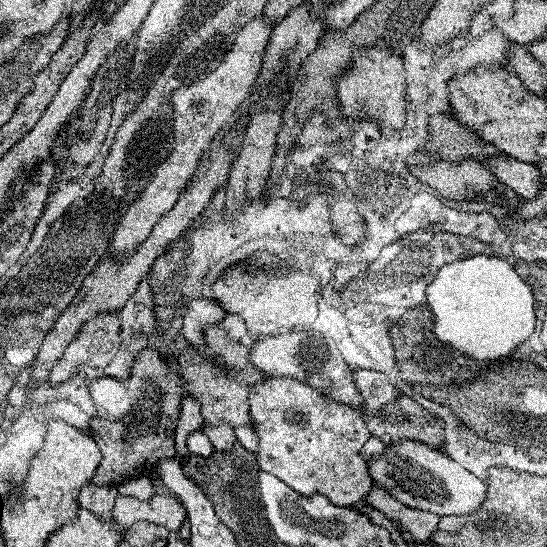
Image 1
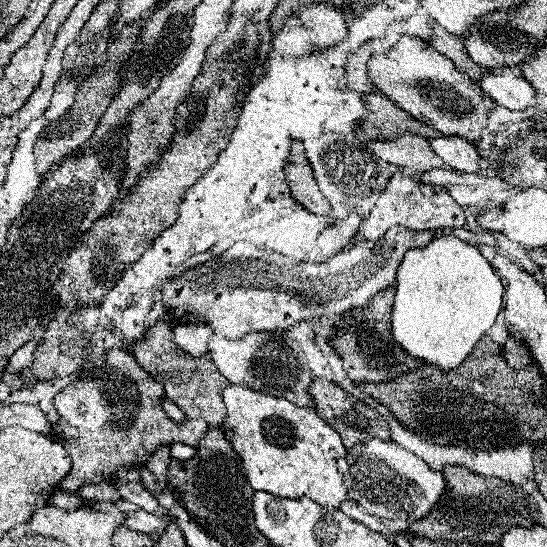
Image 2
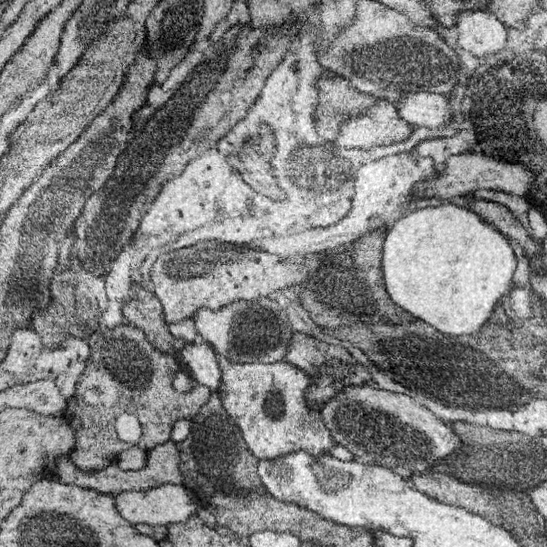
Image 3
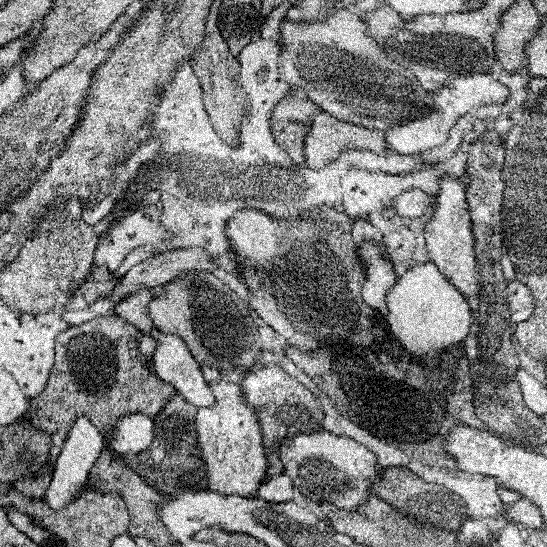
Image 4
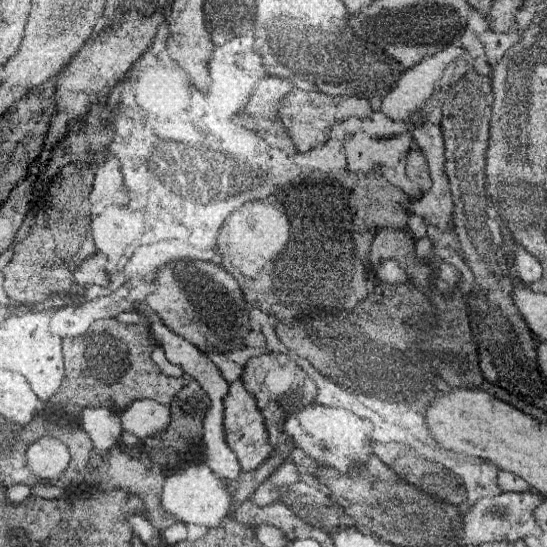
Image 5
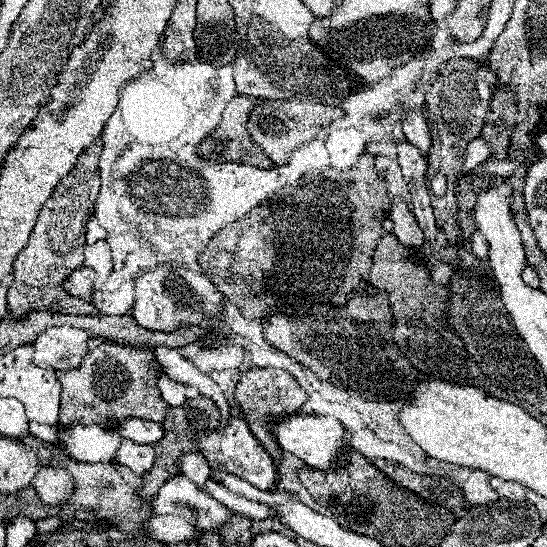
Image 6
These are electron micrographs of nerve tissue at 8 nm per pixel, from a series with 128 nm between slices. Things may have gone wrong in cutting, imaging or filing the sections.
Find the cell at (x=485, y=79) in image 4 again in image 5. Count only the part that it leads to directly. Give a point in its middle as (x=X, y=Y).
(x=417, y=85)

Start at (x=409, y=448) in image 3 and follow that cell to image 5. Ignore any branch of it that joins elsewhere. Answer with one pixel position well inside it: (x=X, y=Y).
(x=334, y=437)

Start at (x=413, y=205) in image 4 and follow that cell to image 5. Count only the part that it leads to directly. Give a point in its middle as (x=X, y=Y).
(x=418, y=168)

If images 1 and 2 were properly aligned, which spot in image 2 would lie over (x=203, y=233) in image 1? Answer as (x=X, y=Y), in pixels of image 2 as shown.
(x=182, y=238)

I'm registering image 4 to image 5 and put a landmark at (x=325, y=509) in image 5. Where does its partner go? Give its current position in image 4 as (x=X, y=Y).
(x=300, y=534)

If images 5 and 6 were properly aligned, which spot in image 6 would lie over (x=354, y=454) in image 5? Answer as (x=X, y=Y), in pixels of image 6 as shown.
(x=362, y=466)

